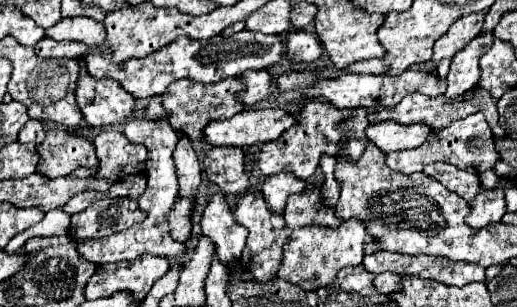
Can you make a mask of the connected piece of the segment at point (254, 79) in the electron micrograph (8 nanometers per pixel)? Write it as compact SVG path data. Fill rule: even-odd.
M262 69L262 71L244 71L242 79L248 87L246 91L240 93L240 101L244 105L254 105L254 103L266 101L272 95L274 77L266 69Z

